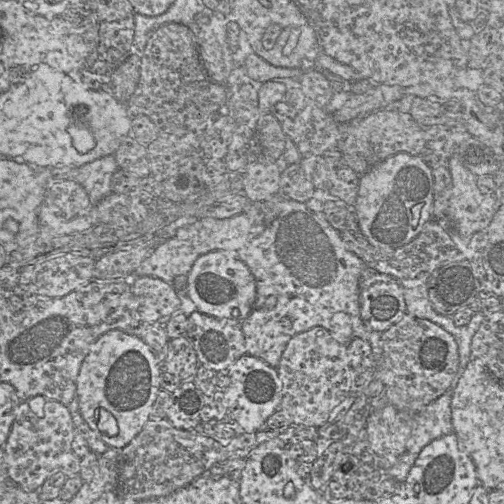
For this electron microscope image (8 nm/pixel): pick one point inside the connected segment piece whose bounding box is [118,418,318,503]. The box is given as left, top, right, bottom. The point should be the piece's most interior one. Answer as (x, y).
(160, 459)

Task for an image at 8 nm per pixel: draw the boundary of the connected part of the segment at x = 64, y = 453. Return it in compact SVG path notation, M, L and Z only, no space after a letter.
M33 396L21 401L11 431L3 448L8 479L24 491L39 492L46 479L61 469L65 458L72 453L74 424L68 407L44 396Z

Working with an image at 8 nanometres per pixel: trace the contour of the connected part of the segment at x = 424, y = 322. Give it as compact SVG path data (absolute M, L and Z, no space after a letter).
M477 312L465 325L456 325L450 316L442 315L436 315L435 322L414 315L404 315L402 319L393 322L384 319L384 322L371 321L370 324L366 324L365 319L360 315L360 321L364 323L365 327L381 332L379 349L382 350L382 356L377 359L375 377L383 383L383 393L387 401L401 411L415 413L406 449L390 468L385 471L379 470L384 476L389 476L402 485L420 451L432 440L453 432L451 393L471 359L471 342L484 320L485 316L481 312Z

